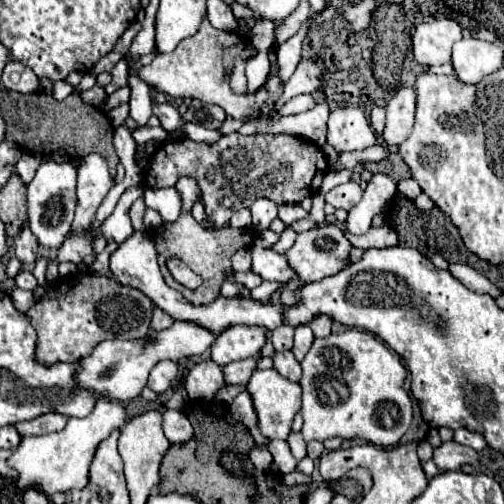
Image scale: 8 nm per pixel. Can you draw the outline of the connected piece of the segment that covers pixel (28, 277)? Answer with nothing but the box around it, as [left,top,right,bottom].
[14,271,36,291]

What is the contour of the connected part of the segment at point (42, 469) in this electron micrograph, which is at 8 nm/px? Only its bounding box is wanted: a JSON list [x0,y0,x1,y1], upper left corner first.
[8,399,128,495]

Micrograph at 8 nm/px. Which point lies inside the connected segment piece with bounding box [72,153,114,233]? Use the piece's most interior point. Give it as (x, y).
(94, 181)

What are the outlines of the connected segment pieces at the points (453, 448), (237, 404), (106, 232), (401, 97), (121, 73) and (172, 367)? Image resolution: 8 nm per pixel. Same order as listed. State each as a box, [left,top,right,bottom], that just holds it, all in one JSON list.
[[432,441,480,471],[230,391,268,447],[94,187,142,243],[382,87,416,147],[104,59,128,95],[148,361,178,393]]

